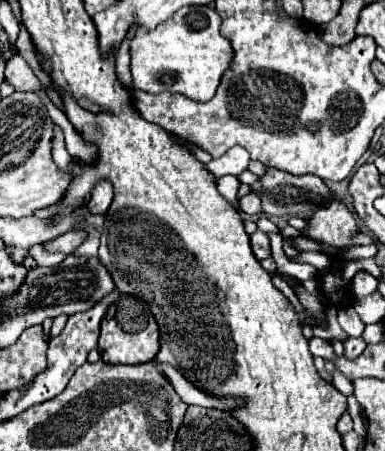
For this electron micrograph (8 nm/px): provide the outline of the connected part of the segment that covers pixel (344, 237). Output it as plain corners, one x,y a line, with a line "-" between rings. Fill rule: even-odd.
338,199
328,201
324,209
318,209
308,221
308,231
302,231
302,235
316,239
330,249
348,247
354,233
358,233
356,219

